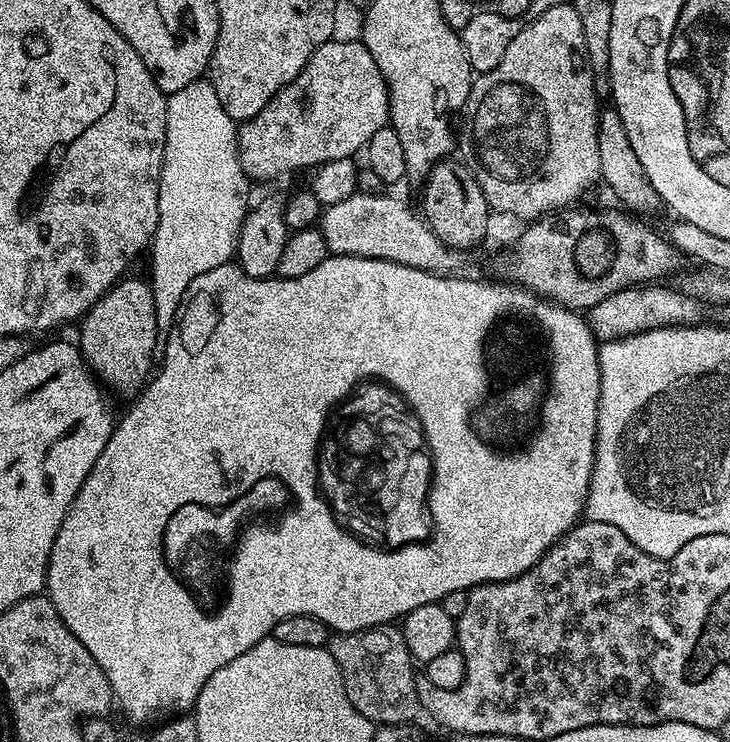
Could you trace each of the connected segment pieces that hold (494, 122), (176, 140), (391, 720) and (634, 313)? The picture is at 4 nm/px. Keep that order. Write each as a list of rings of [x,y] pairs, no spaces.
[[[561,2],[558,6],[550,6],[546,14],[531,17],[521,27],[520,32],[506,46],[506,54],[502,54],[502,62],[494,66],[494,70],[481,72],[472,81],[472,89],[468,95],[468,100],[464,103],[462,117],[464,116],[464,129],[458,132],[458,152],[463,163],[467,164],[478,186],[482,186],[482,194],[486,194],[486,202],[493,213],[501,212],[504,216],[517,216],[523,222],[535,222],[549,214],[559,213],[567,209],[592,183],[600,180],[600,167],[598,166],[598,118],[600,108],[598,103],[598,93],[596,91],[596,81],[592,75],[592,70],[586,54],[586,38],[582,34],[582,21],[578,18],[578,10],[574,10],[571,2]]]
[[[211,79],[195,80],[190,82],[190,86],[182,86],[182,90],[168,96],[164,161],[158,190],[158,226],[150,245],[150,253],[152,252],[150,283],[154,294],[156,319],[153,365],[159,366],[164,360],[168,335],[178,306],[186,294],[186,286],[190,286],[190,282],[194,282],[198,274],[206,274],[206,270],[223,268],[233,259],[236,241],[240,239],[240,227],[250,207],[250,199],[248,200],[250,181],[242,170],[238,158],[237,127],[237,121],[232,120],[230,114],[226,114],[226,110],[222,110],[222,101],[218,98],[218,94],[214,94]]]
[[[395,623],[380,624],[376,628],[364,628],[360,632],[341,632],[333,635],[327,645],[328,653],[338,662],[338,670],[346,686],[346,698],[373,726],[385,724],[412,724],[416,715],[421,715],[420,699],[416,689],[417,669],[412,655],[406,650],[406,638]]]
[[[637,286],[624,288],[620,292],[610,294],[598,306],[587,309],[586,319],[591,327],[592,335],[597,341],[621,340],[624,336],[633,336],[655,328],[673,326],[695,326],[705,323],[706,305],[696,296],[676,288],[660,288],[664,286]]]

